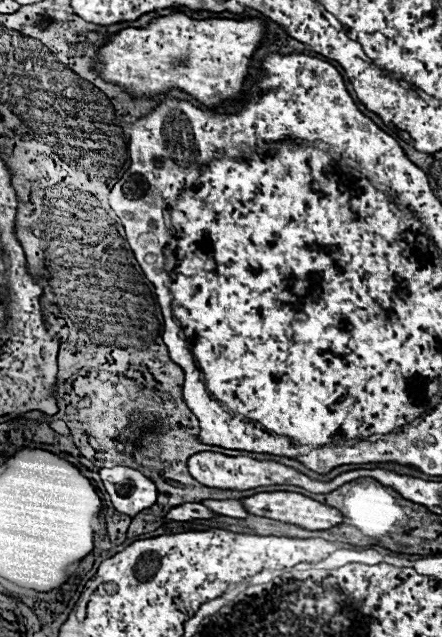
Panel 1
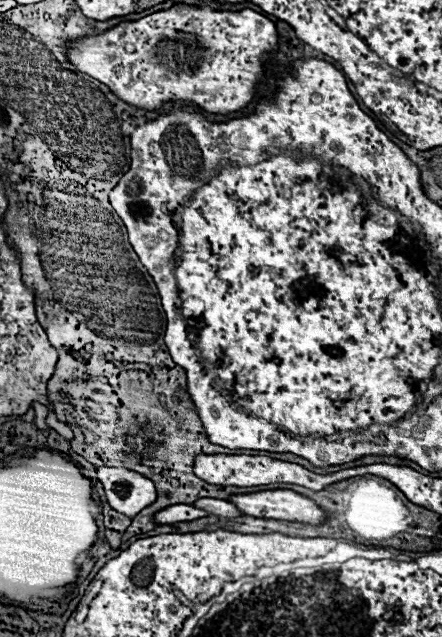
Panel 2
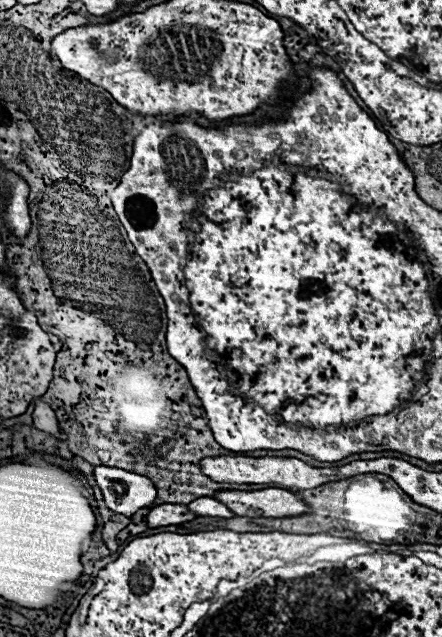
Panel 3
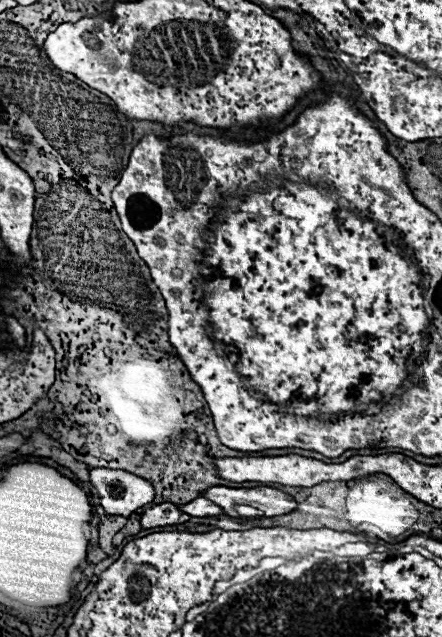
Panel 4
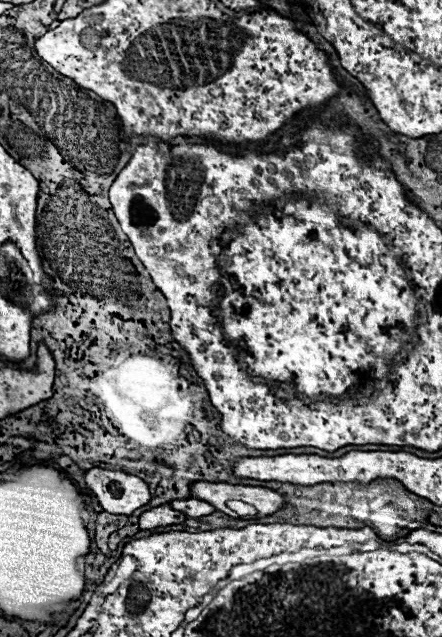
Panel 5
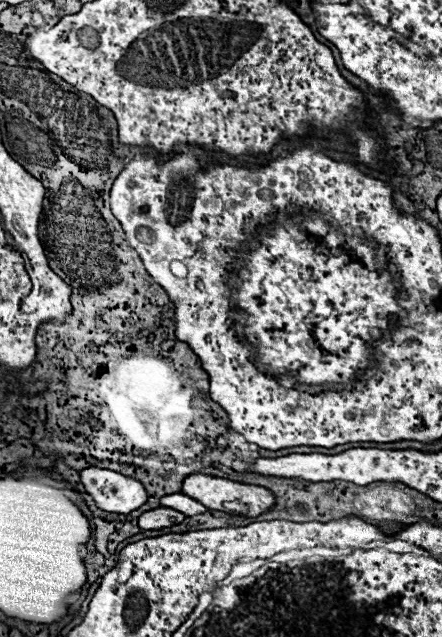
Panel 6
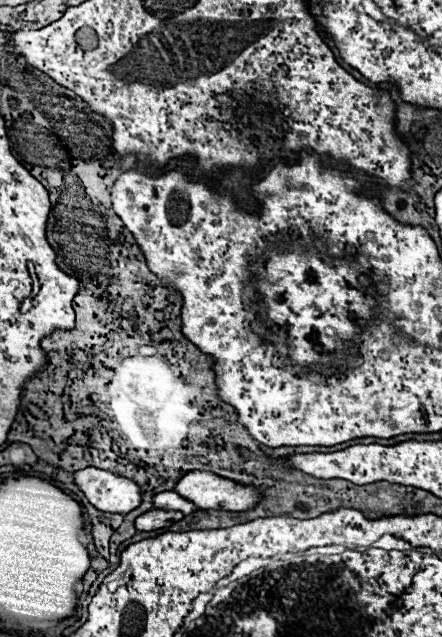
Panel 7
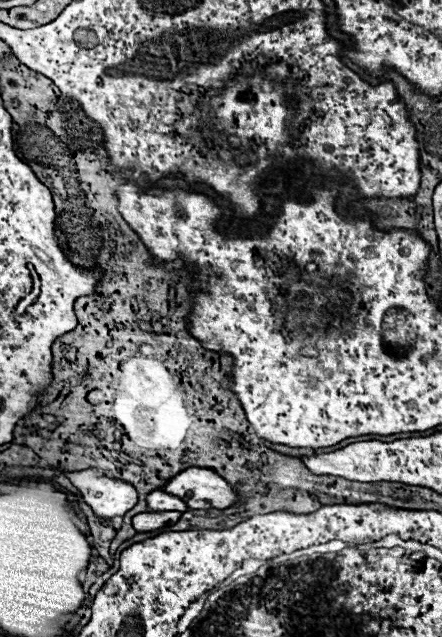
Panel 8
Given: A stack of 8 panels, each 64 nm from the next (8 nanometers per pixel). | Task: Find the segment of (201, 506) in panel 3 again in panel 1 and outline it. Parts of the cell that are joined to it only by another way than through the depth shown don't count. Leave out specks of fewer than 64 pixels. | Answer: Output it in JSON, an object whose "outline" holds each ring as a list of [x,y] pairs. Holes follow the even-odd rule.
{"outline":[[[204,500],[202,504],[222,516],[230,516],[230,518],[248,518],[250,516],[250,512],[242,506],[240,500]]]}

